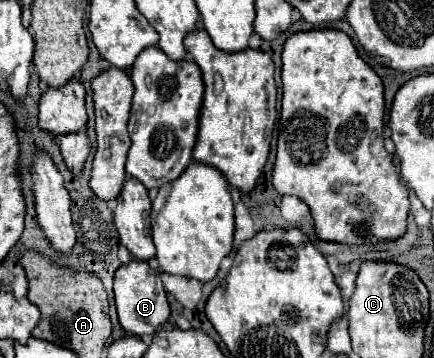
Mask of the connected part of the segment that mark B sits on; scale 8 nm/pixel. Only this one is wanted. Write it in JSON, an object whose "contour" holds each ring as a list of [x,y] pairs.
{"contour":[[[133,260],[131,264],[125,264],[115,272],[115,304],[123,330],[135,336],[155,334],[169,318],[169,302],[163,290],[161,274],[157,270],[151,270],[143,260]]]}

